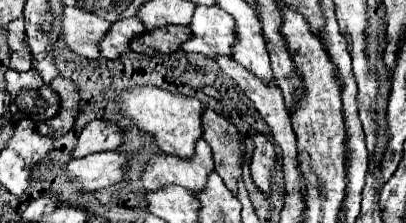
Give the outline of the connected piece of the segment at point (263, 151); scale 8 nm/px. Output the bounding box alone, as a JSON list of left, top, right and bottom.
[252,134,276,198]

